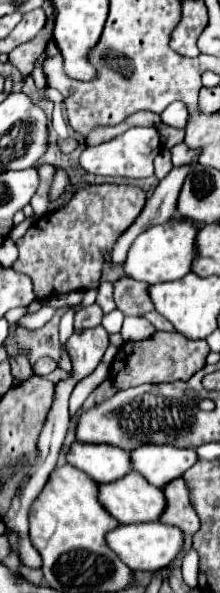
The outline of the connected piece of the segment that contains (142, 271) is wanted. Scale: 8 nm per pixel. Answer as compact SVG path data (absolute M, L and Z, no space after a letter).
M175 216L165 224L145 230L141 236L137 236L133 246L129 248L129 254L125 260L125 274L149 284L183 278L185 274L189 274L191 264L197 258L197 230L199 230L199 224L183 216Z

